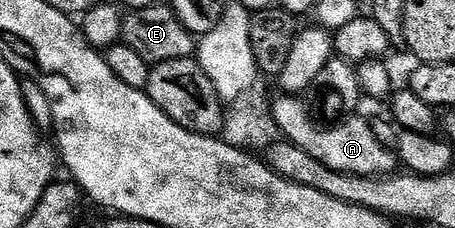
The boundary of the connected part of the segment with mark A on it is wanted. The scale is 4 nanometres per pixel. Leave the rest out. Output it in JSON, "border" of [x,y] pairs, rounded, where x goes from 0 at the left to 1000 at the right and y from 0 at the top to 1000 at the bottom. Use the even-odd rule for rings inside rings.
{"border":[[[635,404],[620,408],[615,421],[620,430],[598,434],[600,544],[613,553],[620,592],[633,618],[666,649],[666,667],[684,667],[684,684],[719,719],[719,737],[756,763],[787,763],[800,781],[853,772],[875,741],[877,697],[870,671],[842,649],[842,636],[824,614],[824,583],[818,579],[813,539],[802,518],[798,526],[780,518],[789,509],[767,509],[738,544],[703,553],[679,504],[677,474],[653,434],[659,425]]]}

